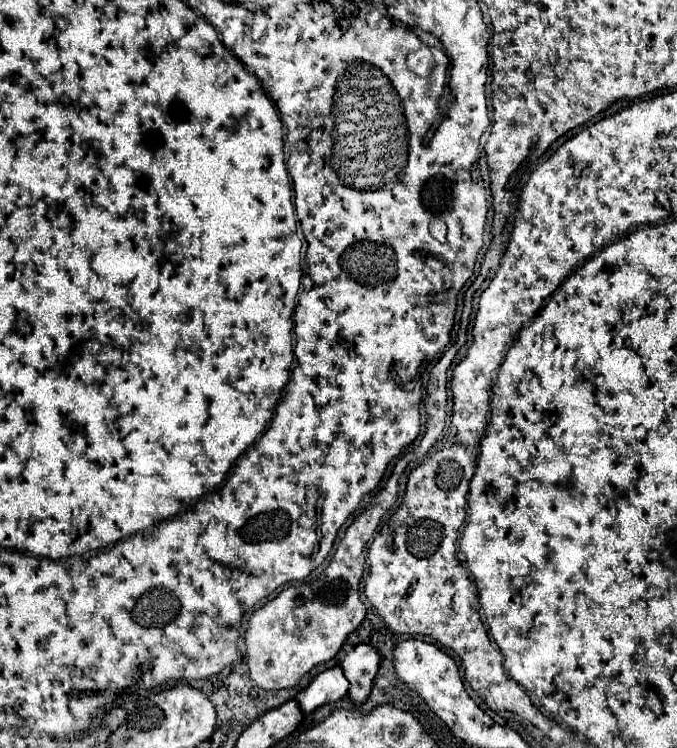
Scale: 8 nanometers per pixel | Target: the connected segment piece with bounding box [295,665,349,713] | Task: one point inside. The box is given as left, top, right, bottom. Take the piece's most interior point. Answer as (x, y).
(331, 685)

